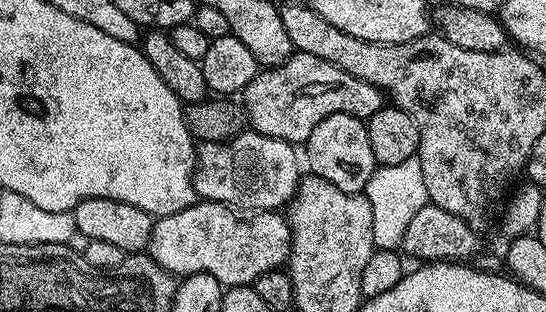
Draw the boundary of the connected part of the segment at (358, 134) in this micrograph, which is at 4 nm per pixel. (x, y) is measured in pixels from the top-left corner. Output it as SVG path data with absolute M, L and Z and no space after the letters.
M333 113L329 117L325 117L325 121L321 121L321 125L317 125L317 129L313 129L313 133L309 133L305 144L307 150L307 159L305 155L305 163L309 168L310 174L319 175L325 181L329 181L333 185L337 185L339 189L350 195L357 195L367 190L367 182L370 175L377 168L375 158L373 157L373 145L369 145L369 133L364 120L357 118L356 115L349 113Z

